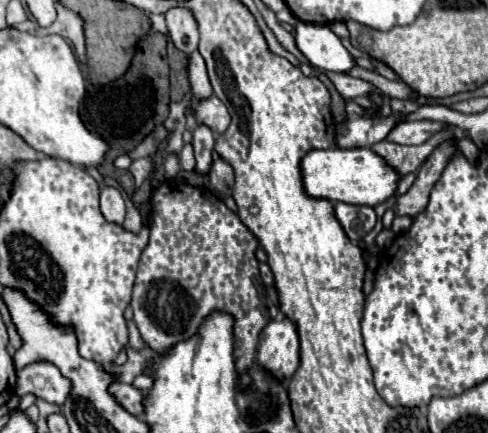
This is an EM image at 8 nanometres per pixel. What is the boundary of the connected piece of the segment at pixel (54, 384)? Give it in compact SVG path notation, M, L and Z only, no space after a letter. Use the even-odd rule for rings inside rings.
M32 363L18 371L16 395L32 393L54 405L62 405L70 393L70 381L52 363Z

